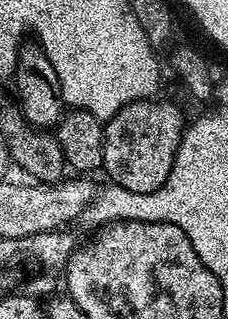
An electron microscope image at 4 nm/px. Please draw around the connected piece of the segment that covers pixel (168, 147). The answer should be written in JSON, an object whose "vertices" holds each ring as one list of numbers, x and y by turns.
{"vertices":[[158,99,137,100,117,109,102,129,104,172,110,175,107,177,113,183,136,194,148,194,165,182,182,141,184,119,181,110,166,100]]}

